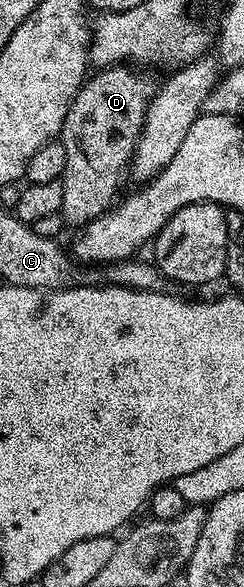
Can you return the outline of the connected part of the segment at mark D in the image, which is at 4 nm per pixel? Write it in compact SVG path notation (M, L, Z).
M127 64L109 66L92 73L77 92L73 104L63 121L61 141L65 148L65 172L61 179L63 187L63 199L59 213L63 215L63 221L68 227L82 228L106 214L115 201L115 193L119 185L129 174L131 158L135 155L135 149L139 138L143 134L145 116L152 98L157 91L156 83L151 83L147 74L138 74L138 69Z

